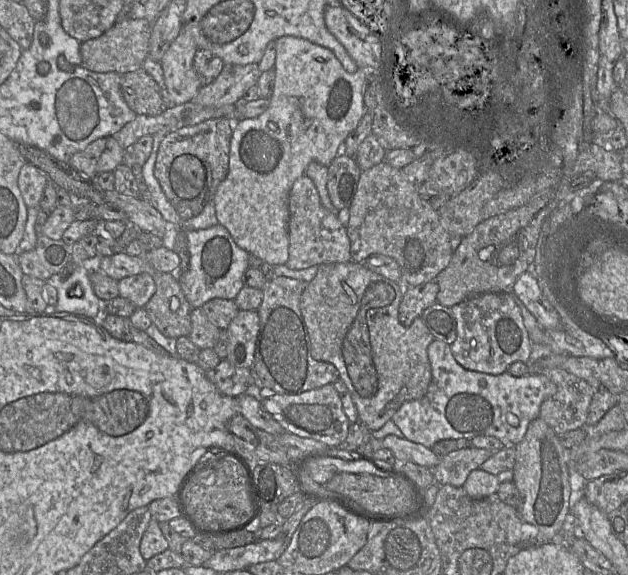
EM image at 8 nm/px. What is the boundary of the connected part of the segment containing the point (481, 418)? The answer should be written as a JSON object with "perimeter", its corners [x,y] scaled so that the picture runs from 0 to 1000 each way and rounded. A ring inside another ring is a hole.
{"perimeter":[[[691,590],[680,605],[686,635],[688,663],[680,683],[664,696],[645,699],[626,722],[626,734],[639,748],[645,763],[686,779],[696,769],[713,763],[752,763],[758,758],[785,758],[806,777],[820,777],[836,757],[846,732],[860,725],[863,701],[881,689],[885,670],[868,650],[846,647],[831,656],[818,656],[809,647],[796,652],[780,652],[748,645],[734,638],[723,624],[717,600]],[[818,720],[826,729],[823,743],[809,734],[809,722]]]}

